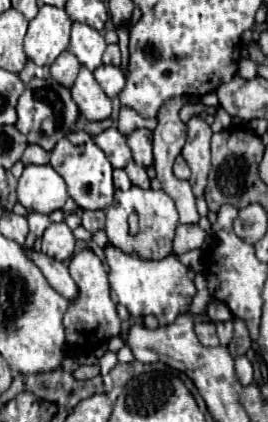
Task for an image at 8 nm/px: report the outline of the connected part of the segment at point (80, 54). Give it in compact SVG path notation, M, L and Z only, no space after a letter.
M73 23L69 51L89 71L95 71L101 65L101 57L103 57L105 47L107 47L107 43L99 31L95 31L93 27L83 25L83 23Z

